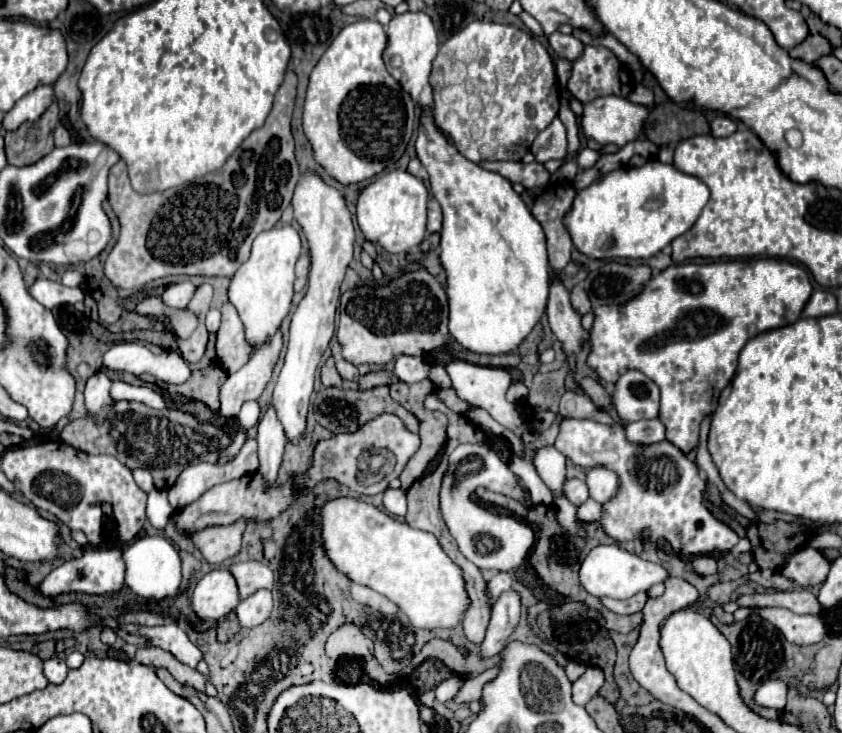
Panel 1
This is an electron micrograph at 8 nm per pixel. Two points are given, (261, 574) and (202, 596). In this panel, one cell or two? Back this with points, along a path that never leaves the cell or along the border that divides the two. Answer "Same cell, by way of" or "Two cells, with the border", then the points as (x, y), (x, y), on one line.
Two cells, with the border (225, 567), (230, 571), (230, 574), (232, 574), (233, 579), (236, 580), (238, 592), (241, 599)

